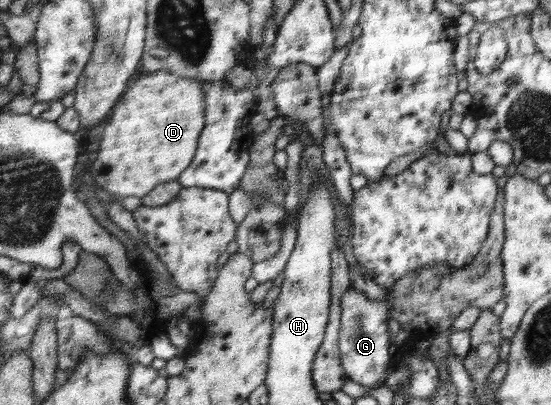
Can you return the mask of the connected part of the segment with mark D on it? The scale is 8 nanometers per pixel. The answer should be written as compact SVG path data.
M171 71L148 73L137 79L131 86L131 92L123 96L119 108L111 114L99 154L95 154L91 176L99 188L119 199L138 196L142 197L143 206L163 206L182 189L176 181L177 176L189 166L203 128L205 106L203 90L197 79L175 76Z

